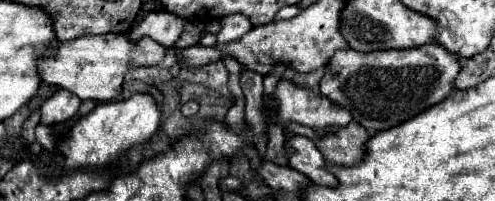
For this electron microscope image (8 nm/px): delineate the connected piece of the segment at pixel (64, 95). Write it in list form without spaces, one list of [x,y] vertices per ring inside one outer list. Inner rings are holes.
[[[57,90],[49,100],[41,106],[41,122],[43,124],[59,124],[73,118],[79,110],[81,100],[69,90]]]

